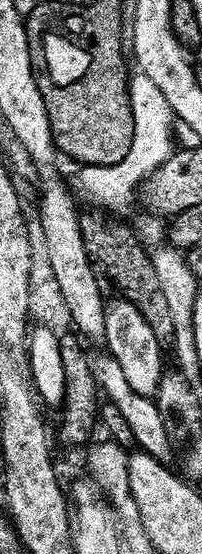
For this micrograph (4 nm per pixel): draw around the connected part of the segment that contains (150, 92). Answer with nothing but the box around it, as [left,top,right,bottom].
[75,74,174,204]

